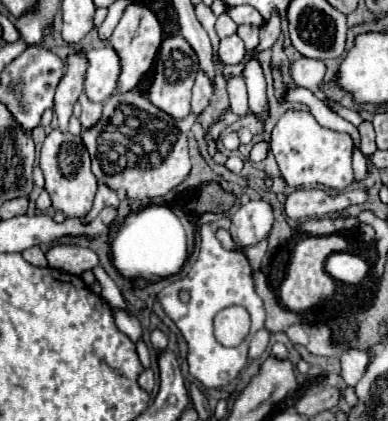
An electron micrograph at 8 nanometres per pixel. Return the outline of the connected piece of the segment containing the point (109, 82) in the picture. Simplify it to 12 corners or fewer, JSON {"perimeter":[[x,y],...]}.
{"perimeter":[[111,45],[93,49],[85,75],[91,101],[117,91],[121,61]]}

